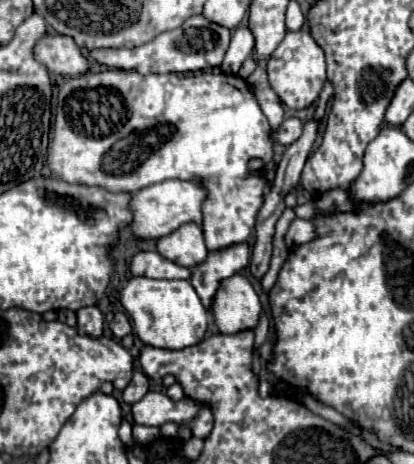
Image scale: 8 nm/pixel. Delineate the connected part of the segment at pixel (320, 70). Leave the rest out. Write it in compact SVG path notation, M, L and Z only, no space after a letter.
M306 30L298 32L286 32L286 38L278 44L278 48L272 52L268 64L266 64L268 80L272 90L280 96L280 100L292 108L302 110L316 102L324 80L326 80L326 60L324 50L316 44L316 40Z

